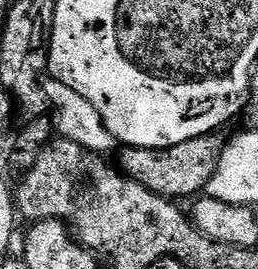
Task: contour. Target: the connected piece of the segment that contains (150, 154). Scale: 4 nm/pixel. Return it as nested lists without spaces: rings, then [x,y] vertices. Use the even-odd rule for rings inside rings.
[[[216,132],[197,136],[193,140],[185,140],[185,144],[177,144],[164,150],[127,148],[122,151],[124,153],[122,169],[131,181],[139,182],[163,198],[180,200],[179,198],[192,197],[191,199],[194,199],[202,195],[206,191],[209,180],[213,180],[224,145],[224,135]]]

